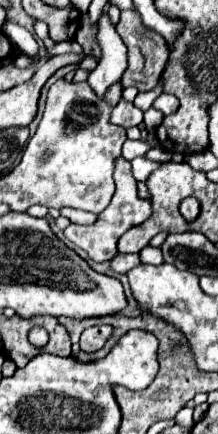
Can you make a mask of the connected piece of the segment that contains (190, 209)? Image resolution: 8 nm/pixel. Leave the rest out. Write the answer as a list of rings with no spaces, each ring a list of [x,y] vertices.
[[[192,196],[184,198],[184,202],[180,204],[180,212],[182,212],[182,216],[186,220],[194,220],[198,216],[198,210],[200,210],[200,202],[196,198],[192,198]]]

